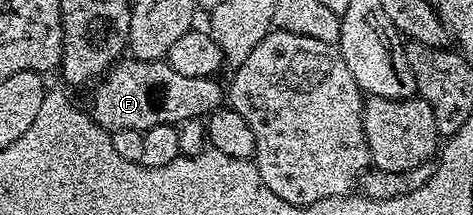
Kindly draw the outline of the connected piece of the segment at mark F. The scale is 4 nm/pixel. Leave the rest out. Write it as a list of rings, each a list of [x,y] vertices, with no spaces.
[[[133,56],[127,59],[127,62],[115,62],[105,77],[93,87],[94,95],[88,105],[88,113],[94,123],[108,132],[120,128],[145,132],[154,126],[183,124],[189,118],[209,116],[223,105],[223,83],[221,86],[213,77],[180,76],[166,60],[139,62]]]

